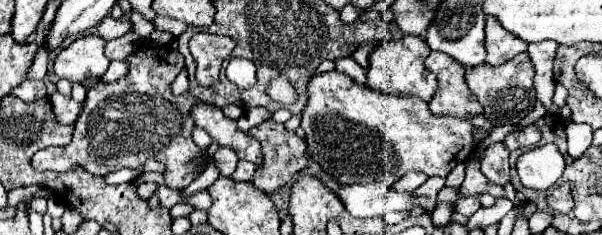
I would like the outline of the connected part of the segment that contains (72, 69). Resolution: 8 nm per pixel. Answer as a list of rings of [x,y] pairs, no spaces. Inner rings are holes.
[[[98,34],[82,36],[62,48],[54,60],[54,72],[70,82],[84,82],[86,78],[100,78],[108,70],[110,60],[104,54],[104,40]]]

